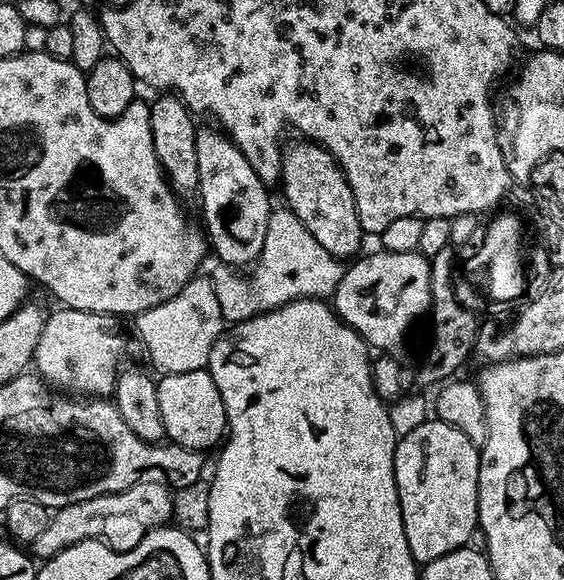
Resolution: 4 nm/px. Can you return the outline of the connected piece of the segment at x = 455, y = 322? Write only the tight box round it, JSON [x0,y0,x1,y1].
[373,248,480,402]

